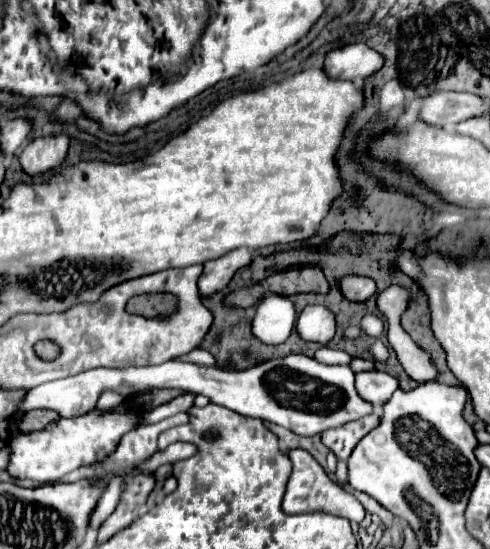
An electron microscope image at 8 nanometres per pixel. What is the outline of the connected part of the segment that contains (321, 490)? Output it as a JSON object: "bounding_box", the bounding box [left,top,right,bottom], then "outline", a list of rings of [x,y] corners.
{"bounding_box":[282,448,366,522],"outline":[[[294,448],[290,450],[290,460],[294,464],[292,468],[292,476],[288,480],[288,488],[286,488],[286,496],[282,502],[282,510],[286,514],[304,514],[304,512],[314,512],[314,510],[326,510],[326,512],[334,512],[336,516],[348,518],[352,522],[362,522],[366,512],[362,508],[362,504],[354,498],[354,494],[346,492],[344,488],[340,488],[336,482],[332,482],[328,478],[328,474],[324,472],[324,468],[312,458],[312,454],[308,454],[302,448]]]}

